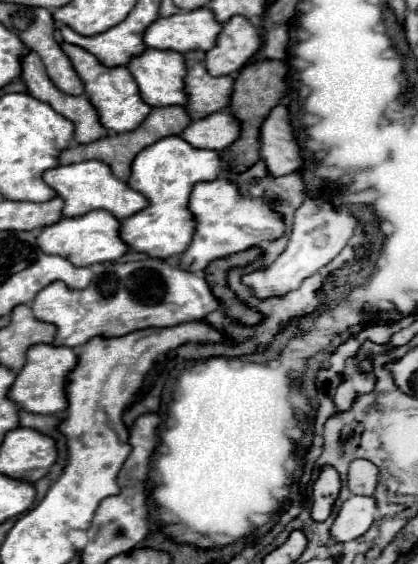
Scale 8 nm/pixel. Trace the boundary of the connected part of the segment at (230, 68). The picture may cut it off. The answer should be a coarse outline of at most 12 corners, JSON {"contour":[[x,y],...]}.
{"contour":[[243,16],[223,24],[205,52],[207,72],[235,74],[249,62],[261,36]]}

